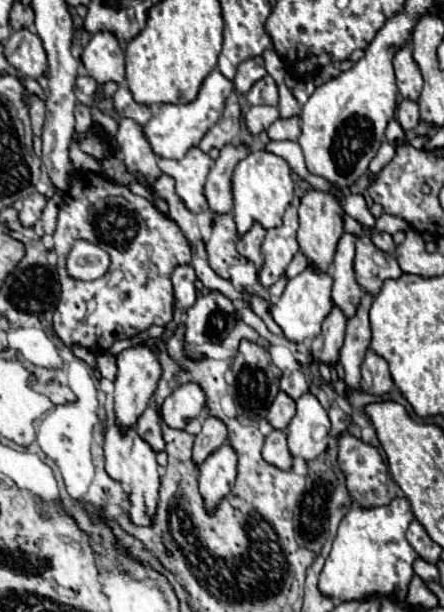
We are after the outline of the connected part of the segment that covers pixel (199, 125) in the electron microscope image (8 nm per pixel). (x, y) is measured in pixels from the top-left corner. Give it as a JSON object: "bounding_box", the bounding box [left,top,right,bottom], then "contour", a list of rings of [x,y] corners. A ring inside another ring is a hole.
{"bounding_box":[144,69,234,159],"contour":[[[214,69],[202,81],[198,97],[194,101],[176,103],[176,105],[174,103],[160,103],[154,111],[154,117],[144,125],[144,133],[152,145],[152,151],[158,157],[182,159],[182,155],[186,155],[186,151],[190,147],[196,147],[202,141],[202,137],[206,135],[206,131],[220,119],[224,103],[232,91],[234,91],[234,83],[230,79],[226,79],[218,69]]]}

